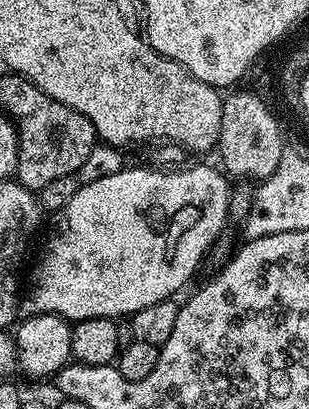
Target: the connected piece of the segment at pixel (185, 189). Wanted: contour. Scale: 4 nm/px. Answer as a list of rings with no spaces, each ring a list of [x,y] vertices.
[[[198,163],[195,167],[161,171],[158,167],[126,165],[112,177],[81,184],[72,201],[57,212],[58,224],[46,239],[46,252],[38,263],[30,296],[21,300],[21,314],[54,313],[71,321],[92,317],[117,320],[135,315],[147,305],[156,305],[156,301],[175,298],[201,265],[202,254],[221,237],[231,218],[232,187],[226,184],[227,176],[215,167]]]

